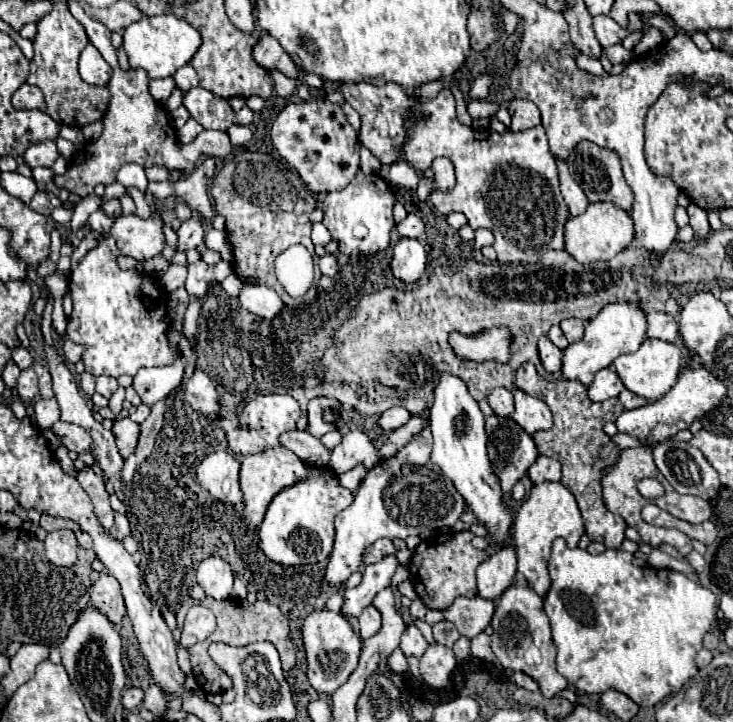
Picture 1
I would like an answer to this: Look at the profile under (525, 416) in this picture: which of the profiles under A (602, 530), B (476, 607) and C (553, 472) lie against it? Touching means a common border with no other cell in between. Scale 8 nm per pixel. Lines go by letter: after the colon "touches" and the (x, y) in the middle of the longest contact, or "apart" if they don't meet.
A: touches (546, 406)
B: apart
C: apart

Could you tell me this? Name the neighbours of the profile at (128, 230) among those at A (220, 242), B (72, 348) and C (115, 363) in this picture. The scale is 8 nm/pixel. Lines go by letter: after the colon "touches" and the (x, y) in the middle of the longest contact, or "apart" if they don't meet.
A: apart
B: apart
C: touches (116, 243)

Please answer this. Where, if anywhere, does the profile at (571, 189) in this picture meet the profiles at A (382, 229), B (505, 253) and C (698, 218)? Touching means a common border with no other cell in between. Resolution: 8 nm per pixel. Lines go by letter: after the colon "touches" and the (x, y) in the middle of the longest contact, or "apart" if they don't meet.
A: apart
B: touches (560, 189)
C: apart

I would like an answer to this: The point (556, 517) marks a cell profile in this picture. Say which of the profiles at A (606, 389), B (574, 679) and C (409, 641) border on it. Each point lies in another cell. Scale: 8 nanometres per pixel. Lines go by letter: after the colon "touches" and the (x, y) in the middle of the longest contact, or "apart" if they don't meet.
A: apart
B: touches (549, 556)
C: apart

